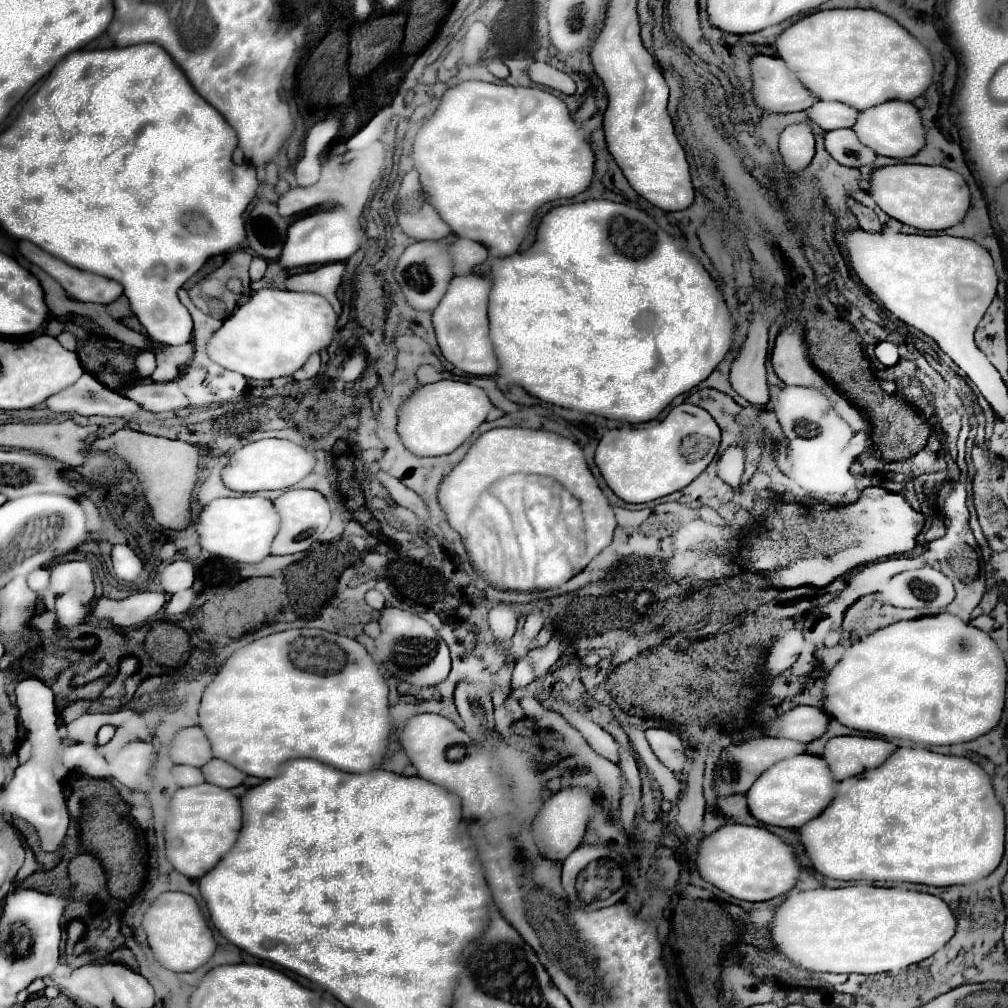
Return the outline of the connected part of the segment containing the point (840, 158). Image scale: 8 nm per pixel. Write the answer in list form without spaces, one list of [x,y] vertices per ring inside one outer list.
[[[830,130],[824,138],[824,146],[828,154],[842,166],[862,168],[872,166],[872,162],[876,160],[876,152],[864,148],[864,144],[856,140],[856,134],[852,130]]]

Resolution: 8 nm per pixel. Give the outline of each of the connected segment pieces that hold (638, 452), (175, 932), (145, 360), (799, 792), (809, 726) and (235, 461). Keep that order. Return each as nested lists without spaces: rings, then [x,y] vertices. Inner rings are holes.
[[[680,404],[674,406],[668,416],[650,428],[616,428],[608,430],[594,454],[594,462],[600,468],[608,488],[624,502],[640,504],[668,496],[688,486],[716,456],[720,444],[720,428],[698,406]],[[700,434],[700,452],[684,452],[682,442],[688,436]]]
[[[162,892],[144,912],[142,928],[154,958],[160,962],[160,966],[172,972],[192,972],[204,966],[216,950],[216,942],[204,916],[200,914],[196,900],[184,892]]]
[[[144,350],[144,352],[140,352],[140,354],[136,356],[136,360],[134,360],[134,370],[136,370],[136,374],[138,374],[140,378],[148,378],[148,376],[154,372],[154,358],[152,358],[152,356],[146,356],[146,354],[150,354],[150,352]]]
[[[798,754],[780,760],[752,784],[752,788],[746,792],[748,810],[756,820],[768,826],[796,830],[800,828],[800,824],[806,824],[808,820],[812,820],[812,816],[818,816],[824,810],[824,804],[832,800],[834,786],[836,780],[828,776],[828,768],[824,768],[824,760],[820,760],[820,756]]]
[[[796,706],[774,718],[766,732],[776,738],[790,738],[798,742],[812,742],[826,732],[828,716],[814,706]]]
[[[258,440],[242,446],[230,456],[230,462],[222,470],[222,482],[226,488],[236,492],[258,492],[258,490],[286,490],[308,476],[314,468],[314,452],[306,450],[290,440]]]

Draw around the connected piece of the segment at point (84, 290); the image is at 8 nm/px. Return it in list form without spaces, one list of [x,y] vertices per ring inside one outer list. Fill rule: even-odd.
[[[26,240],[18,242],[18,250],[30,262],[34,262],[44,272],[48,272],[54,280],[58,280],[62,284],[62,288],[80,302],[110,304],[122,294],[122,288],[116,282],[112,282],[104,276],[98,276],[98,274],[88,274],[88,272],[76,270],[76,268],[68,266],[66,262],[50,256],[48,252],[44,252],[42,248],[38,248],[32,242],[26,242]]]

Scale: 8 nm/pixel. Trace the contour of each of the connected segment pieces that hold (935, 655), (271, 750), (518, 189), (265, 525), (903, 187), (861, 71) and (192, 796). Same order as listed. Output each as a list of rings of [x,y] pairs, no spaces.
[[[952,614],[922,616],[878,628],[846,648],[824,682],[824,712],[842,726],[926,746],[976,740],[998,726],[1006,662],[998,644]]]
[[[284,630],[258,638],[238,648],[214,674],[212,682],[202,694],[198,710],[198,726],[210,740],[214,758],[220,758],[234,768],[258,778],[274,776],[284,760],[292,758],[320,760],[332,768],[346,772],[370,772],[376,764],[382,762],[390,734],[388,684],[378,664],[356,640],[316,630],[316,636],[338,642],[338,646],[346,652],[346,664],[342,670],[332,674],[312,674],[306,670],[298,670],[290,662],[290,644],[292,640],[296,640],[296,636],[300,636],[300,630]]]
[[[480,80],[460,82],[460,84],[456,84],[444,92],[436,112],[422,124],[422,128],[414,136],[412,160],[414,160],[414,168],[420,174],[422,190],[428,194],[428,200],[436,208],[440,218],[450,226],[450,230],[454,234],[484,244],[492,256],[514,254],[518,250],[520,242],[524,240],[524,234],[528,230],[530,220],[534,218],[536,210],[542,204],[552,202],[552,200],[560,200],[560,198],[574,198],[576,194],[584,192],[590,186],[592,176],[594,176],[594,152],[592,152],[590,144],[584,140],[582,130],[572,120],[566,104],[558,96],[554,96],[546,90],[540,90],[540,88],[522,88],[522,86],[510,86],[510,84],[488,84],[488,82],[480,82]]]
[[[236,496],[236,498],[216,498],[202,508],[196,518],[200,548],[234,562],[260,562],[268,554],[272,536],[280,528],[280,518],[272,510],[272,502],[262,496]]]
[[[894,164],[876,168],[870,176],[872,200],[892,218],[918,230],[946,230],[962,222],[970,206],[970,190],[964,178],[944,166]]]
[[[820,10],[812,12],[788,26],[774,42],[778,58],[788,64],[788,70],[802,82],[818,100],[844,102],[856,110],[872,108],[888,100],[914,100],[922,96],[932,80],[932,58],[928,50],[910,36],[896,20],[876,10]]]
[[[208,782],[190,786],[190,788],[178,788],[170,798],[168,820],[164,826],[166,858],[180,874],[184,874],[192,880],[198,880],[200,876],[204,876],[204,872],[208,872],[208,868],[214,868],[214,864],[220,860],[220,856],[224,856],[224,852],[228,852],[228,848],[232,848],[232,844],[236,842],[238,830],[240,830],[240,802],[228,790],[208,784]]]

